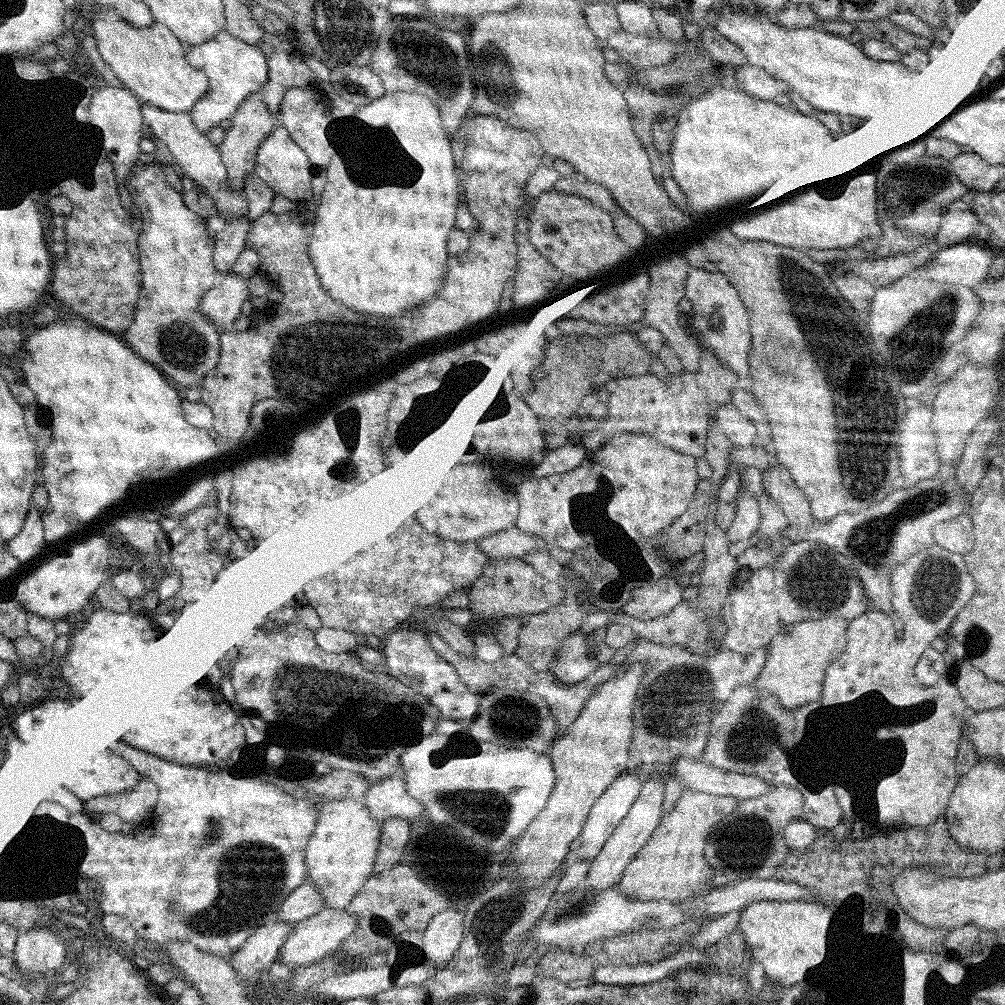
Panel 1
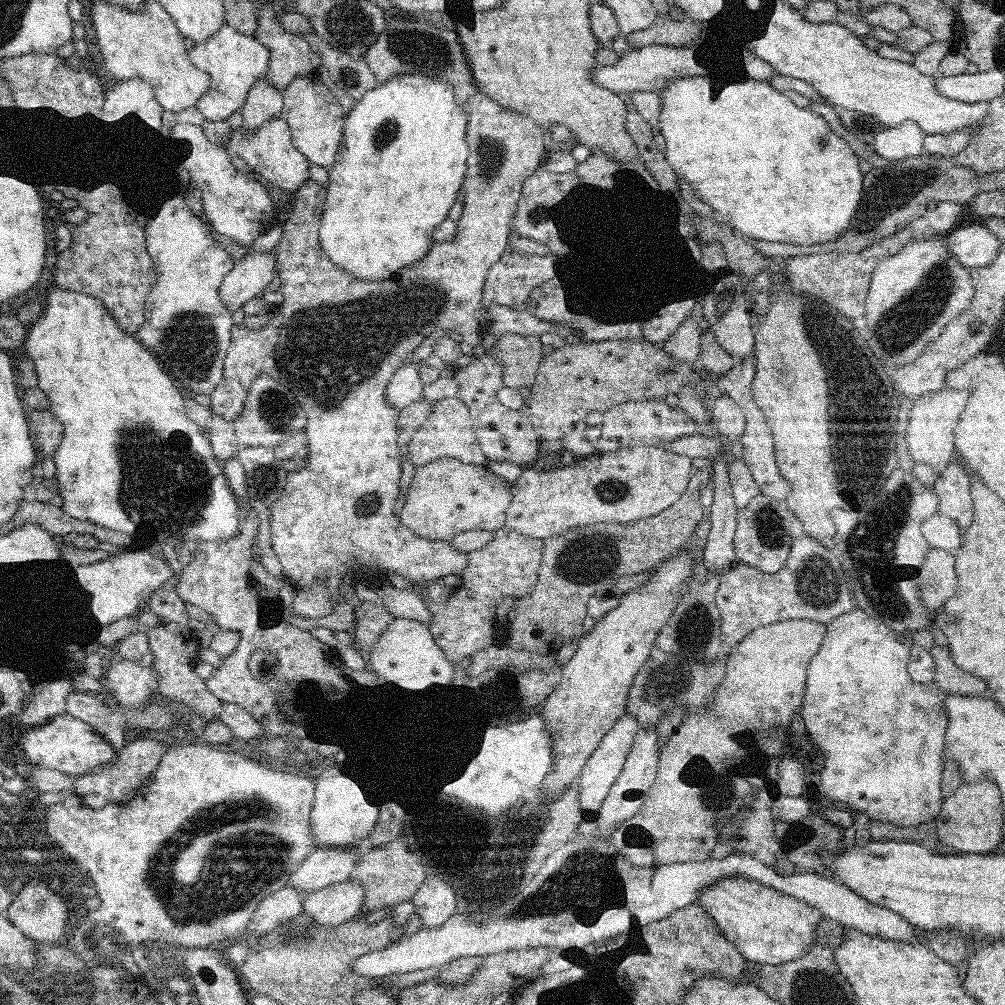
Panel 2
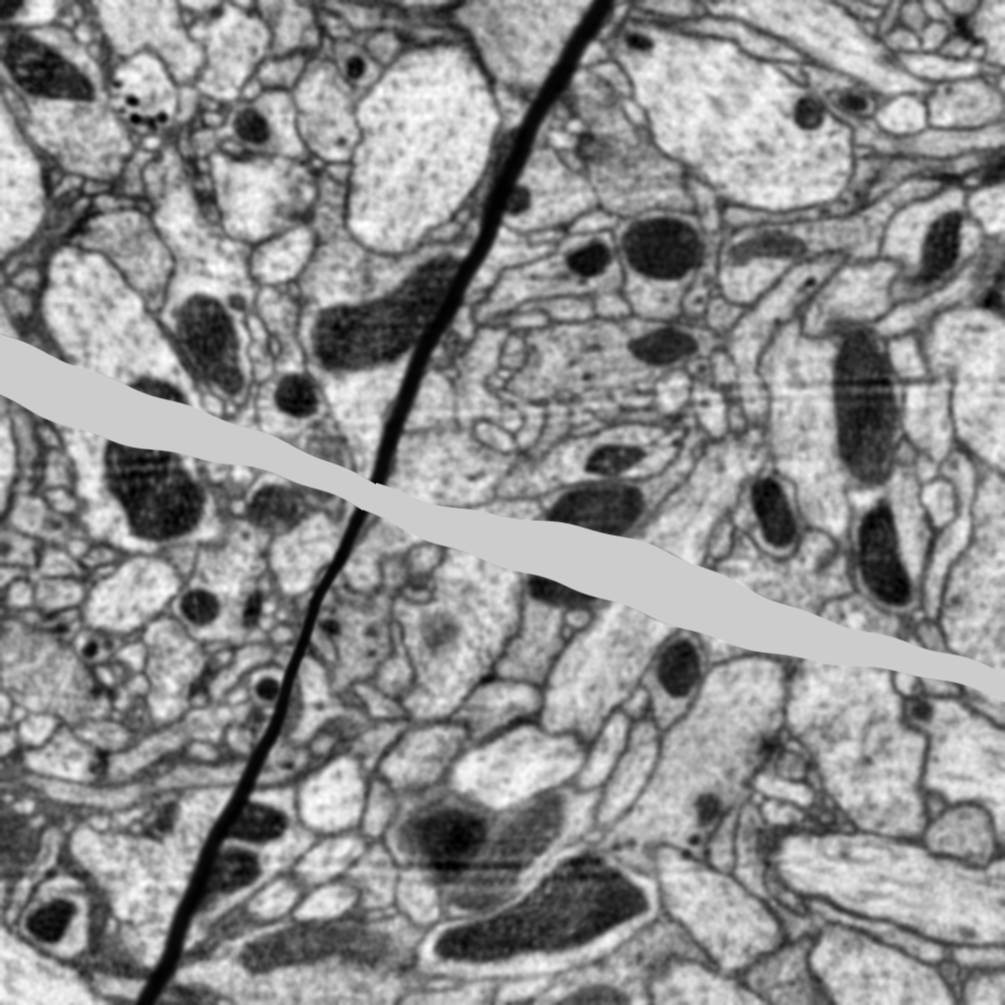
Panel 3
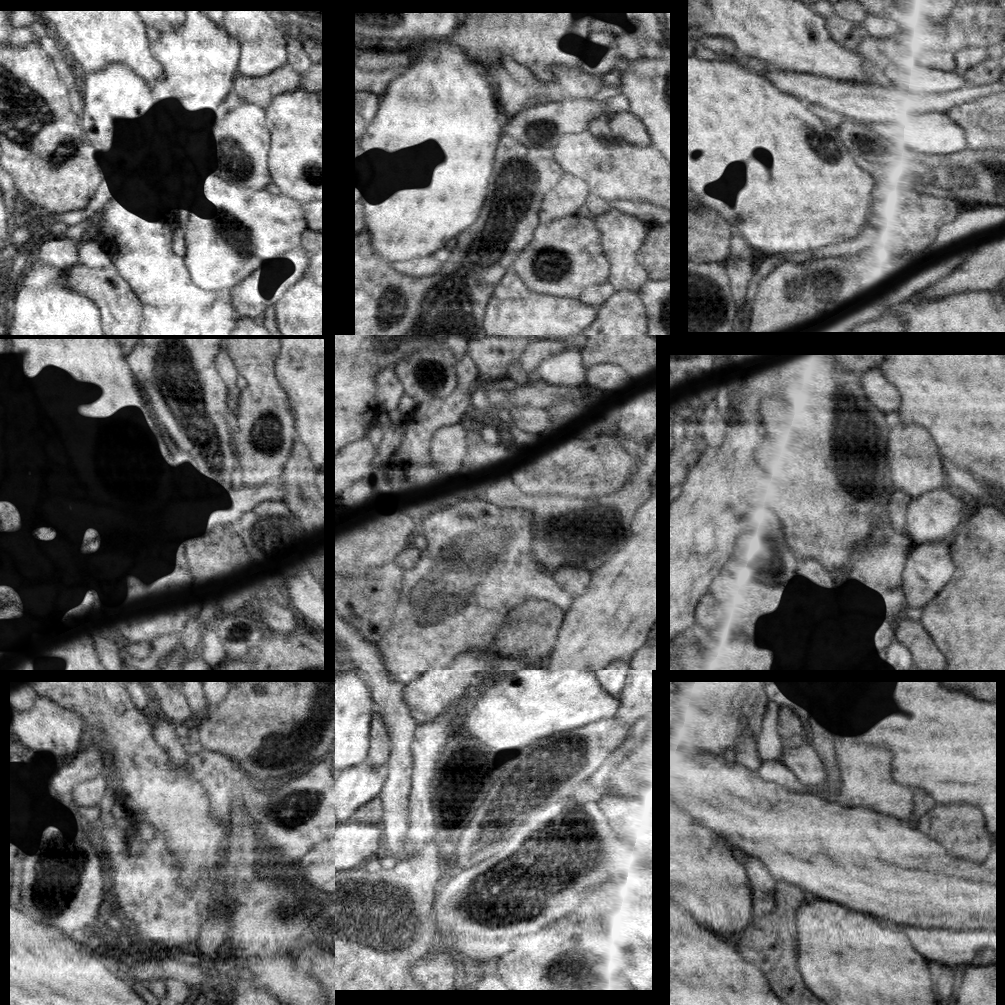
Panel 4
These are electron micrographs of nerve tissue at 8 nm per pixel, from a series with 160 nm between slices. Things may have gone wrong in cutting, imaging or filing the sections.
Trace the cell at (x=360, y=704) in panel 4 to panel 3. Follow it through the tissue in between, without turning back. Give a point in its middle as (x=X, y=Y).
(x=332, y=798)

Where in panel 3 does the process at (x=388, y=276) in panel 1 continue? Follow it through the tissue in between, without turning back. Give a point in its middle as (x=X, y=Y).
(x=428, y=127)

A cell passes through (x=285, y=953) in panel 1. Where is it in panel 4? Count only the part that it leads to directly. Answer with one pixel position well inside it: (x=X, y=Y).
(x=352, y=844)

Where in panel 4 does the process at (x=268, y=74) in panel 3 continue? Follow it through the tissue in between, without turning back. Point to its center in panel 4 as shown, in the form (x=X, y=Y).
(x=261, y=90)

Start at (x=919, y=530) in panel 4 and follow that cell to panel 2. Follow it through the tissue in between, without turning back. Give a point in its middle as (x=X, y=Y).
(x=940, y=532)

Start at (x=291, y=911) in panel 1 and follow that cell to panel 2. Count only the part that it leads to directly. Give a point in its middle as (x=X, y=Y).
(x=321, y=869)

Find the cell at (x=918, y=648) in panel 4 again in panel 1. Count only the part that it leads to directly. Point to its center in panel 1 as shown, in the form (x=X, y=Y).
(x=979, y=694)

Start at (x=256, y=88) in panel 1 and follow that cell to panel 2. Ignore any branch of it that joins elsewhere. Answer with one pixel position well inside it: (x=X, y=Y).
(x=236, y=62)

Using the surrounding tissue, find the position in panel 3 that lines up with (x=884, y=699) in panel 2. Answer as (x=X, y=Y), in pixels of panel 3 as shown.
(x=877, y=709)

